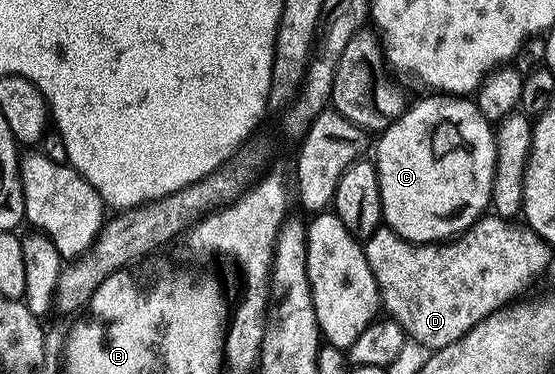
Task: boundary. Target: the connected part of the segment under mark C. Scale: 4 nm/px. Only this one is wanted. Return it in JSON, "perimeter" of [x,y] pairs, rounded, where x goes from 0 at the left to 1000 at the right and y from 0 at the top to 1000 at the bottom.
{"perimeter":[[[780,257],[787,262],[760,259],[746,270],[735,294],[717,318],[703,324],[695,348],[685,350],[676,380],[676,441],[679,479],[683,481],[683,513],[686,516],[686,578],[692,602],[714,620],[721,636],[746,652],[787,652],[796,642],[814,639],[818,631],[840,618],[861,583],[868,580],[883,559],[888,527],[888,452],[892,449],[892,348],[874,313],[863,299],[858,270],[840,267],[831,257]]]}

